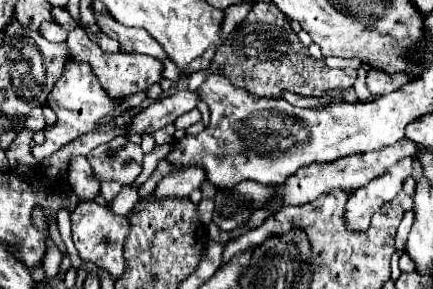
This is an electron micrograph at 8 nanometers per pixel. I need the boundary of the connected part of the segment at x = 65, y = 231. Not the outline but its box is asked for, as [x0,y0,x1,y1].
[56,208,82,269]

